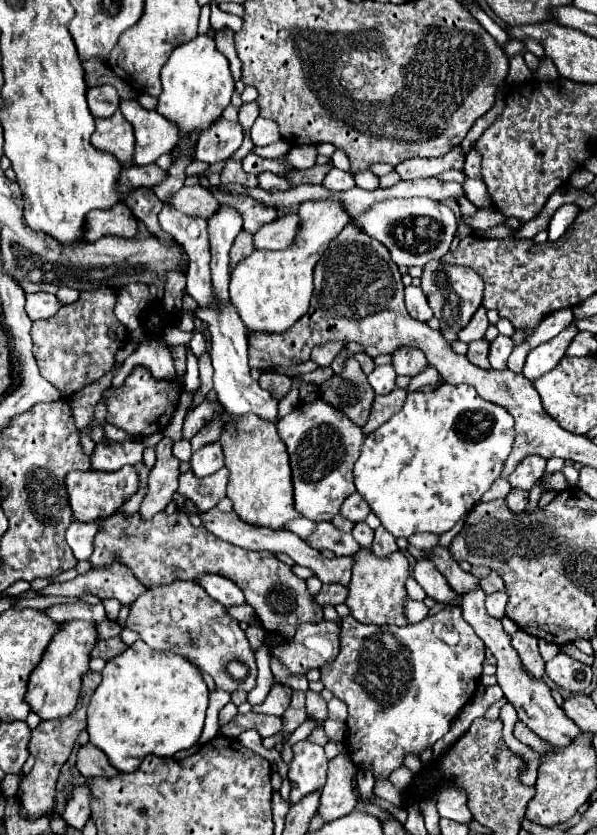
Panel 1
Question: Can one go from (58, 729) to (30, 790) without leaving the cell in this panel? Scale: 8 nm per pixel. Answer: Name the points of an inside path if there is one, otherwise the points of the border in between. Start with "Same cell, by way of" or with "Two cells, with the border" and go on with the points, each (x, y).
Same cell, by way of (39, 773)

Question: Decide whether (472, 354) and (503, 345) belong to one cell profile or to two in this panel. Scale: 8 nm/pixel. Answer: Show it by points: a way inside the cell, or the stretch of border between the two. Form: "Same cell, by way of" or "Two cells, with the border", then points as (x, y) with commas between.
Two cells, with the border (490, 343), (488, 359), (491, 365), (491, 369)

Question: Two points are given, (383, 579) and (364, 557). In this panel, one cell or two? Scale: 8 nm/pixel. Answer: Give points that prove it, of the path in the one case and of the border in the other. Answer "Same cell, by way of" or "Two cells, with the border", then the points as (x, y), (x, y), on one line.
Same cell, by way of (380, 573)

